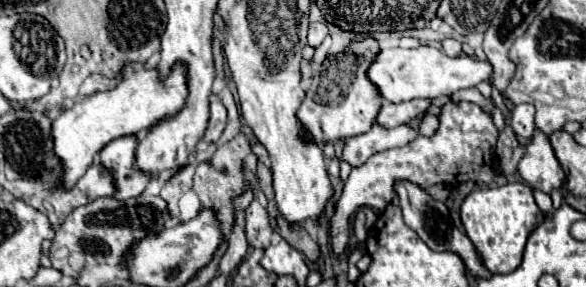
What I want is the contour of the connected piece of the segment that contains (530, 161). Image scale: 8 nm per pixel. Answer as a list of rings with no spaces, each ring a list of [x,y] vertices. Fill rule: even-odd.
[[[535,129],[531,143],[525,145],[525,155],[519,161],[519,175],[533,189],[541,189],[545,193],[559,189],[565,181],[565,173],[553,153],[551,141],[539,129]]]

